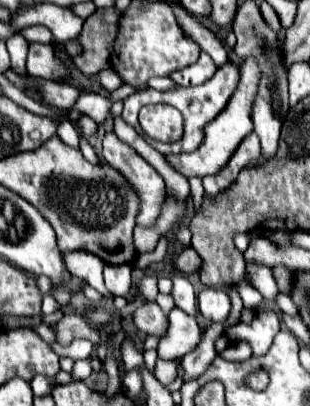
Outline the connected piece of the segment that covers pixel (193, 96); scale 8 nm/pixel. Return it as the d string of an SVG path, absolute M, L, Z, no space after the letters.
M226 63L226 65L218 67L218 71L214 73L212 79L208 79L206 83L202 83L202 85L198 85L198 87L180 87L180 85L178 85L178 87L174 87L174 89L170 89L170 91L154 91L154 89L138 91L138 93L130 95L128 99L124 99L122 117L124 117L126 123L130 123L130 125L142 135L140 123L138 123L138 111L140 111L144 105L150 105L150 103L168 101L168 105L176 107L176 109L184 115L184 137L182 137L180 141L176 141L176 143L158 143L158 141L146 137L146 135L144 135L144 139L146 139L156 151L160 151L162 155L168 155L168 153L176 153L176 155L178 155L178 153L190 153L190 151L196 151L198 145L202 143L202 139L204 139L204 125L210 123L210 121L226 107L226 103L230 101L234 89L236 89L236 85L238 85L238 79L240 79L240 67L236 67L236 65L232 65L232 63Z

